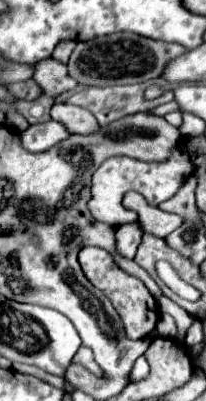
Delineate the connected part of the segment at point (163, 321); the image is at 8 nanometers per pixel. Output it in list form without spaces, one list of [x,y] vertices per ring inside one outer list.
[[[161,315],[159,317],[159,323],[157,323],[157,331],[161,337],[165,339],[175,339],[177,337],[177,325],[175,325],[175,319],[171,315]]]

